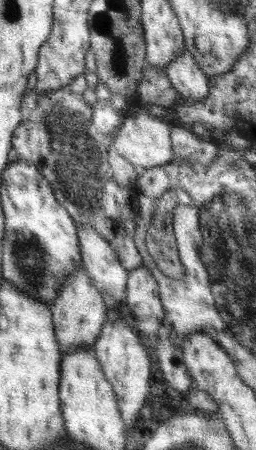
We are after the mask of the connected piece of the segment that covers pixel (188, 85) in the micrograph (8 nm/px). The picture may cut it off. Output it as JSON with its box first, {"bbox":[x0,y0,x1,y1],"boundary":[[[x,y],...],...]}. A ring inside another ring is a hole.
{"bbox":[165,48,209,102],"boundary":[[[186,48],[167,64],[165,72],[180,99],[201,102],[209,96],[209,77],[197,66]]]}

